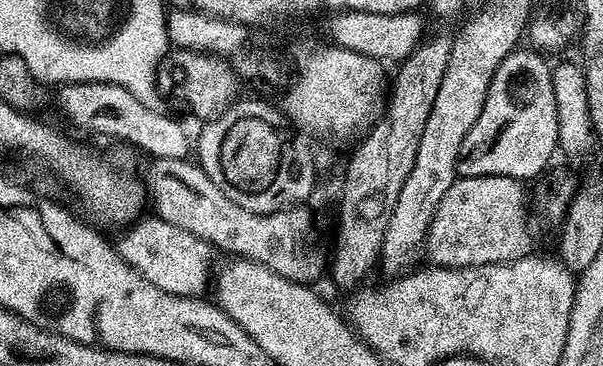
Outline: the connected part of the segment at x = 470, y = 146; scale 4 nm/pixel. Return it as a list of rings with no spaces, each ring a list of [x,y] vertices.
[[[533,48],[525,49],[511,50],[491,78],[483,102],[483,111],[460,144],[457,173],[463,178],[472,176],[508,176],[519,180],[534,178],[559,149],[557,104],[556,97],[553,95],[551,63],[546,63],[549,61],[539,51]]]

